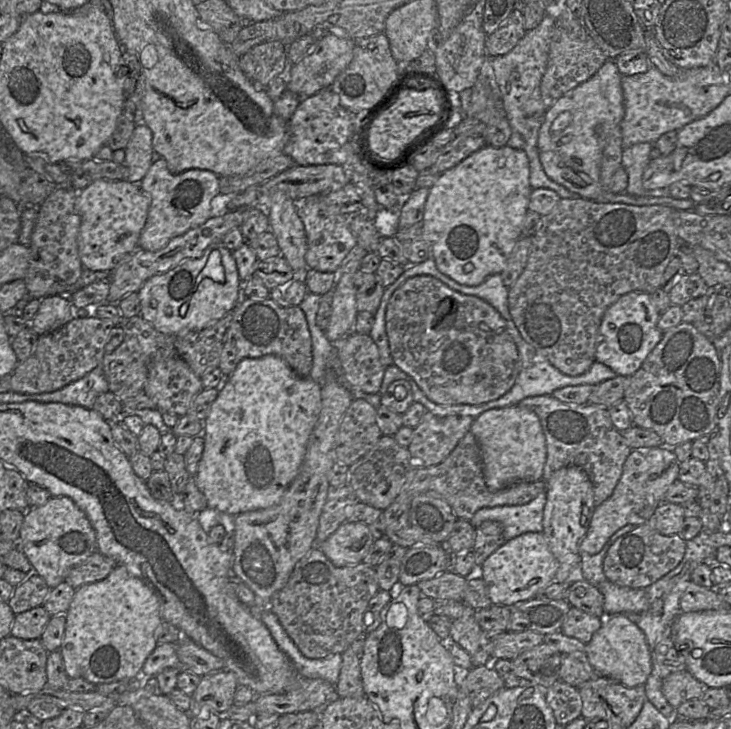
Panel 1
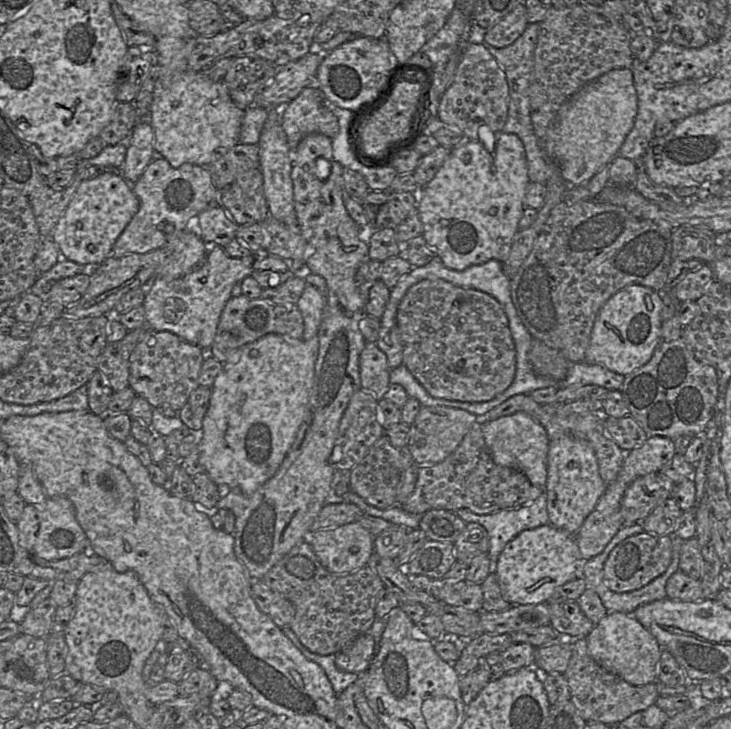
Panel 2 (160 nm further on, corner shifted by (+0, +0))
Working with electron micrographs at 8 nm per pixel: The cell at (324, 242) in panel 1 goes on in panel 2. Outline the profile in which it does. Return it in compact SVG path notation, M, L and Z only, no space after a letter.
M313 133L301 140L296 149L293 151L292 156L292 171L291 178L293 182L293 197L294 197L294 208L297 217L298 226L301 230L301 234L307 243L305 250L305 263L313 274L322 276L327 282L328 289L328 302L322 314L322 319L318 328L318 339L319 339L319 354L315 365L314 383L312 387L312 394L308 403L307 414L303 420L300 428L298 429L296 438L291 448L287 452L284 460L282 461L279 469L272 478L267 480L259 489L254 493L247 495L241 492L239 489L231 489L231 491L219 500L216 507L231 511L235 515L235 554L240 562L244 565L248 575L253 581L260 581L263 576L294 546L302 543L303 541L312 545L312 533L309 532L310 526L322 510L325 505L325 499L331 489L331 481L334 475L335 468L331 464L331 454L335 446L335 441L340 425L341 418L346 410L348 403L353 394L361 388L360 372L359 372L359 357L362 350L365 347L366 340L359 329L360 321L365 318L368 314L365 311L364 303L358 291L358 286L355 283L355 275L362 262L369 262L369 246L366 242L361 241L358 237L360 227L356 222L349 216L345 208L345 189L344 180L342 177L343 166L333 159L332 139L324 134Z

